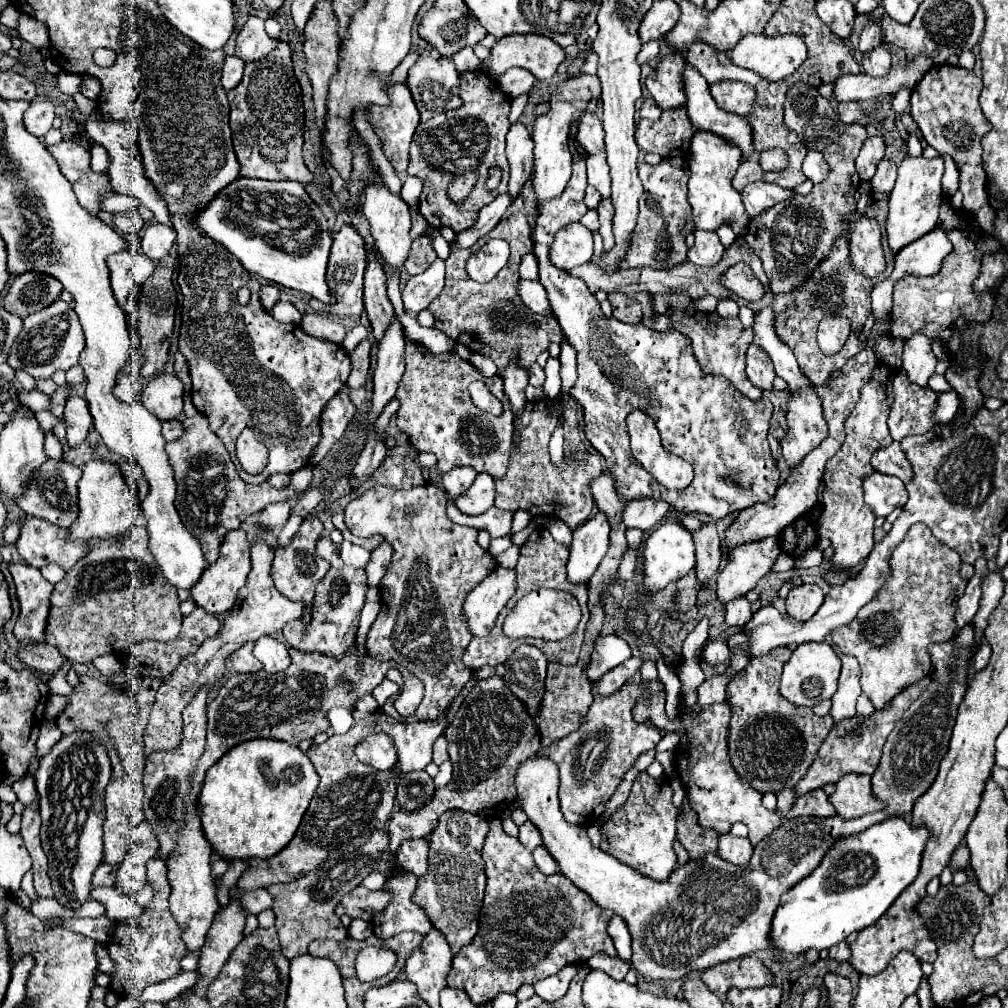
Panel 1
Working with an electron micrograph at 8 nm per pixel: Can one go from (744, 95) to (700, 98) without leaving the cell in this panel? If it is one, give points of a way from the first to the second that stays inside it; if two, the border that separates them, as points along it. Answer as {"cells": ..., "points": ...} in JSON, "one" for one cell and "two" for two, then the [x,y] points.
{"cells":"two","points":[[710,85],[709,88],[712,99],[715,100],[715,102],[718,104],[718,107],[721,108],[721,110],[739,116],[746,116]]}

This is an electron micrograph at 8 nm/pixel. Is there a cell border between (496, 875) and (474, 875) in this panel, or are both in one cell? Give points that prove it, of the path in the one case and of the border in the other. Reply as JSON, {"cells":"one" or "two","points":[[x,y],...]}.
{"cells":"two","points":[[458,953],[464,947],[472,944],[473,938],[478,932],[478,921],[486,888],[482,849],[489,831],[489,820]]}

